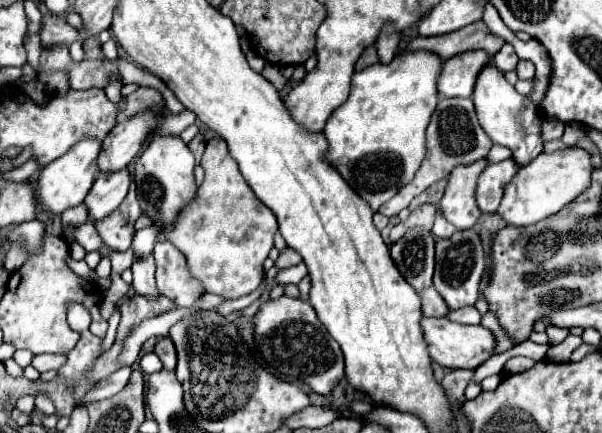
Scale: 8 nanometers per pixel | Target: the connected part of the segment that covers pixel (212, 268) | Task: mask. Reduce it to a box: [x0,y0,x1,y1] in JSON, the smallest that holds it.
[166,135,276,299]

